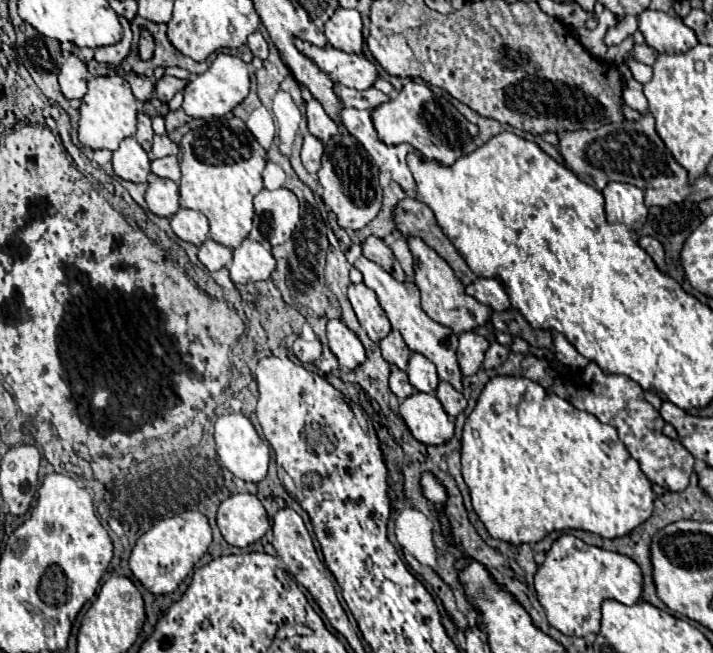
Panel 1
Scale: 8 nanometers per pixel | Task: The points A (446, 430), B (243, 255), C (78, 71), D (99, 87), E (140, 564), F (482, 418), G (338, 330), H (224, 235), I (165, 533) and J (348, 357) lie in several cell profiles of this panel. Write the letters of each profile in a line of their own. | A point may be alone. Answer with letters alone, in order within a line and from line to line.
A
B
C
D
E I
F
G J
H

